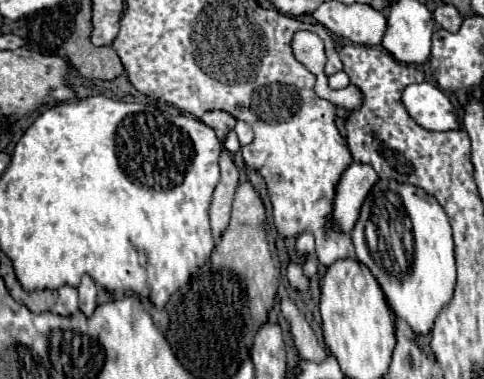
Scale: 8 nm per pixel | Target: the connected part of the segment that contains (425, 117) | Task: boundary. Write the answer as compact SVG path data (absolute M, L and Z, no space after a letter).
M414 83L404 89L404 107L410 117L428 131L458 129L458 113L450 97L434 83Z

